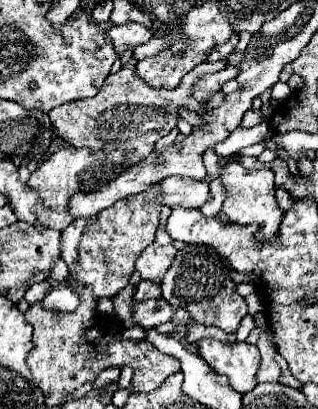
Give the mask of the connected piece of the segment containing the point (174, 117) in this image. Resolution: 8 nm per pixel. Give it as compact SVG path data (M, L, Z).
M132 57L118 73L110 73L102 85L102 89L92 99L78 99L64 105L54 107L48 115L58 133L58 137L70 147L86 147L90 151L124 151L130 163L138 163L144 155L150 155L156 141L168 135L178 121L178 107L200 109L200 103L190 95L194 83L206 73L216 73L226 69L226 61L220 59L216 63L200 63L194 67L184 81L168 91L168 89L152 89L136 75L136 59Z

